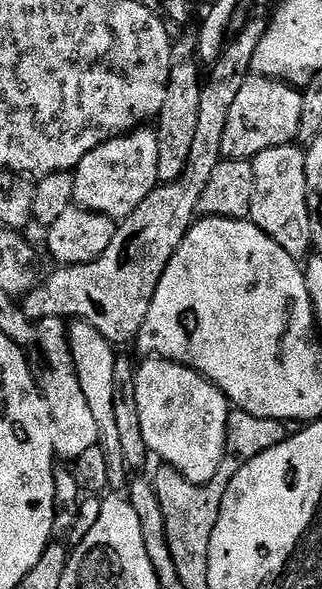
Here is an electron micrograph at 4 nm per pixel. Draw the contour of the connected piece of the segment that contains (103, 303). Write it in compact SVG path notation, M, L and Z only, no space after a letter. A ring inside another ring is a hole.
M248 18L234 32L217 61L210 64L201 89L201 109L197 113L193 153L189 153L185 173L181 173L175 183L165 183L151 191L149 197L145 197L145 201L133 209L128 219L116 226L113 241L109 249L101 253L101 257L92 263L56 266L47 284L45 279L42 285L36 285L28 295L22 296L21 306L25 317L33 321L61 319L88 323L113 345L127 343L130 339L131 342L138 340L141 325L145 325L145 316L149 313L149 305L153 305L153 293L157 293L161 273L165 273L185 233L196 222L201 193L205 193L205 185L209 185L213 169L217 169L224 158L222 142L229 109L246 79L253 75L253 53L257 53L257 45L261 45L267 25L266 18Z

